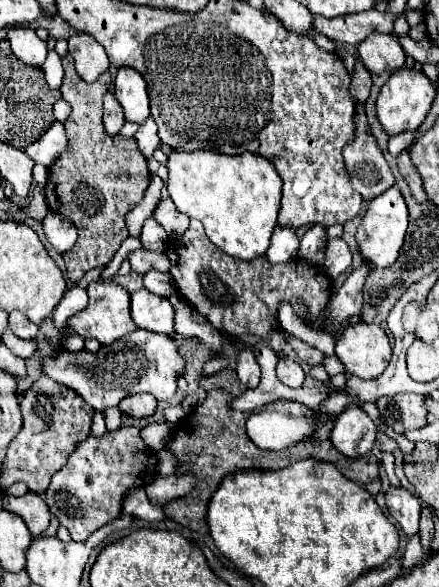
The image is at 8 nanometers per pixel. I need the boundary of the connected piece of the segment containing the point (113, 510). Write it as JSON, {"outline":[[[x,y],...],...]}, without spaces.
{"outline":[[[120,427],[106,431],[102,437],[88,437],[68,457],[68,463],[54,473],[46,489],[46,503],[50,513],[58,517],[74,541],[86,541],[98,527],[116,519],[122,511],[122,497],[128,489],[142,487],[156,477],[154,451],[140,439],[140,429]]]}

